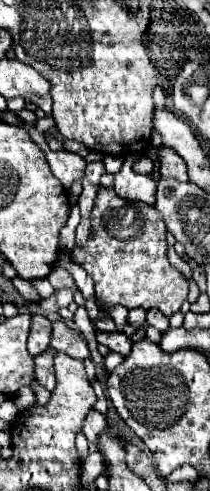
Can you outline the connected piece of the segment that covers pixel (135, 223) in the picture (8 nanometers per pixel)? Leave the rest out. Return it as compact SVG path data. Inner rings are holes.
M98 188L96 204L92 210L92 226L94 226L94 238L88 240L84 248L74 248L74 258L84 266L84 270L94 280L94 292L102 302L110 304L122 304L128 310L140 306L144 310L158 308L162 314L172 316L180 310L182 302L188 296L188 280L168 262L166 250L166 224L162 214L154 210L150 204L142 202L126 202L124 198L118 198L112 188Z

